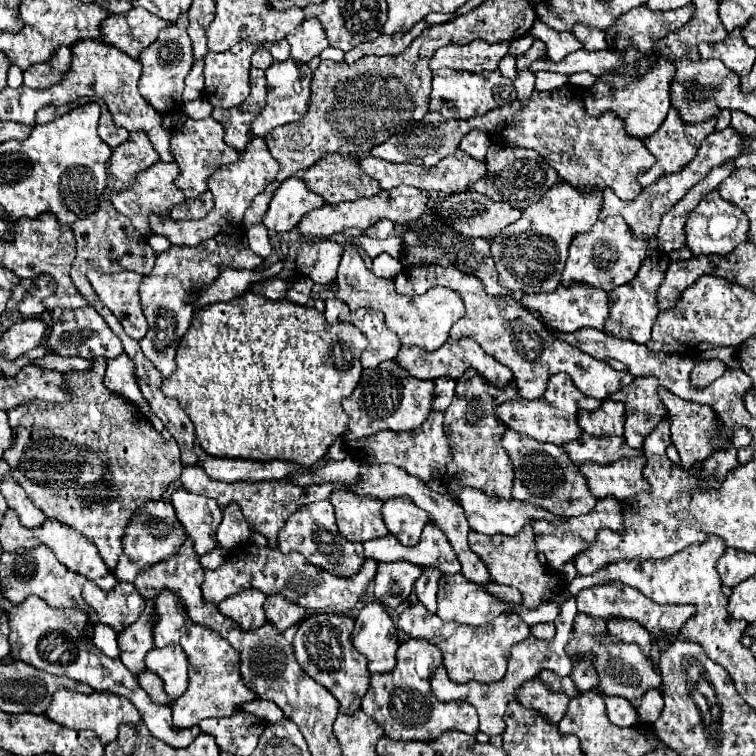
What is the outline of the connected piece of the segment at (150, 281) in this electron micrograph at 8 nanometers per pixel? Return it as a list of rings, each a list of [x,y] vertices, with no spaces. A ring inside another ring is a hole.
[[[218,233],[208,243],[200,243],[198,247],[170,247],[168,251],[156,257],[154,271],[146,275],[140,283],[140,299],[150,327],[148,335],[140,341],[140,347],[164,377],[176,371],[176,363],[174,363],[176,347],[182,335],[188,331],[190,319],[194,315],[194,309],[192,309],[194,295],[190,295],[188,289],[198,285],[210,285],[218,277],[218,271],[222,265],[252,271],[252,269],[258,269],[262,261],[264,259],[248,247],[248,239],[244,233],[236,233],[236,235]]]

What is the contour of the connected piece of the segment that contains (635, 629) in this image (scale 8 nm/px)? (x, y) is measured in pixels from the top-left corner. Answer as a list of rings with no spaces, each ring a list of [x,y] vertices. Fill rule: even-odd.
[[[616,619],[616,621],[608,621],[606,625],[610,635],[618,635],[622,637],[622,641],[626,643],[636,643],[640,647],[644,647],[644,653],[650,653],[650,633],[642,627],[638,627],[638,623],[628,621],[628,619]]]

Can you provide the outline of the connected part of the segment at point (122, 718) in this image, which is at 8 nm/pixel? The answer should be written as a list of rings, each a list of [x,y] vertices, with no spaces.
[[[66,687],[58,689],[54,693],[54,699],[52,699],[50,707],[46,709],[46,717],[60,723],[60,725],[64,725],[64,727],[90,729],[90,731],[94,731],[98,735],[98,739],[104,745],[116,739],[118,727],[122,723],[136,725],[140,721],[138,709],[128,699],[122,699],[120,695],[112,695],[110,691],[94,691],[92,695],[84,695],[84,693],[78,693],[78,691],[70,691]]]

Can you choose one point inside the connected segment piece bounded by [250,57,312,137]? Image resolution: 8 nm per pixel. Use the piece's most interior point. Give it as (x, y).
(288, 86)

